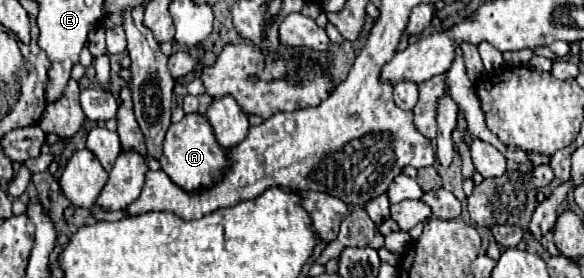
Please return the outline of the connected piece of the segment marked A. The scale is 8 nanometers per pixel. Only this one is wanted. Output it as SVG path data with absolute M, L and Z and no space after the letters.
M185 115L183 121L169 127L159 163L173 183L183 187L185 191L197 191L201 187L211 187L215 181L219 181L223 169L229 165L229 159L227 151L219 147L209 121L203 115Z

